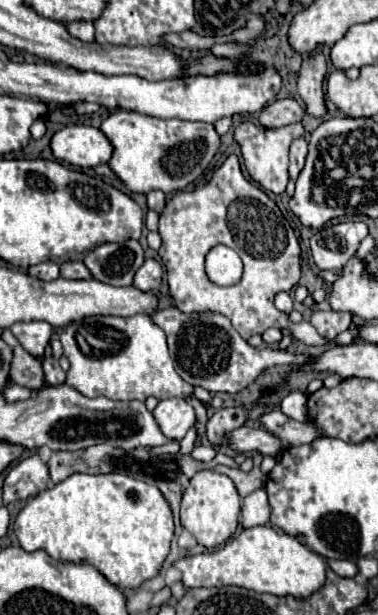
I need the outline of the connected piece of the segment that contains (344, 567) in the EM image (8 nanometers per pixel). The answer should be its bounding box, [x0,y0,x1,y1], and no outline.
[329,560,359,578]

